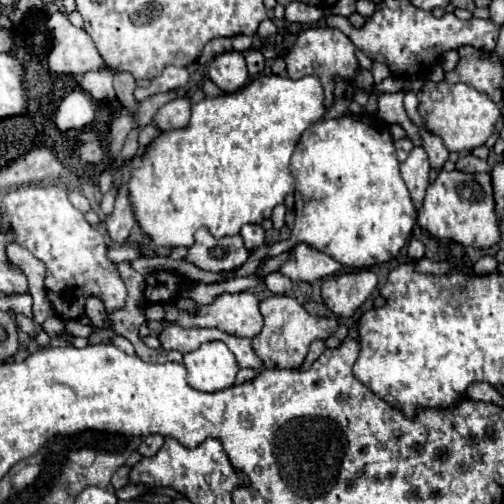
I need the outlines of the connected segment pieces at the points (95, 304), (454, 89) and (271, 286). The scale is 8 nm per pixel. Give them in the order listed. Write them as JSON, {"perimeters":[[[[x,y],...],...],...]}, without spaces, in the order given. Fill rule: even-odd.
{"perimeters":[[[[88,296],[88,300],[86,300],[86,314],[92,318],[96,328],[106,328],[108,326],[108,322],[106,322],[106,308],[104,308],[104,302],[98,296]]],[[[426,80],[422,90],[418,92],[418,112],[424,118],[424,126],[442,138],[448,152],[472,150],[482,146],[494,130],[496,120],[500,118],[498,106],[482,92],[474,90],[468,84],[448,84],[448,82],[432,82]],[[434,92],[438,96],[434,98]]],[[[272,272],[272,274],[268,274],[268,278],[266,278],[266,286],[268,286],[268,290],[272,290],[274,294],[284,294],[284,292],[290,290],[292,280],[290,280],[288,276],[280,274],[280,272]]]]}

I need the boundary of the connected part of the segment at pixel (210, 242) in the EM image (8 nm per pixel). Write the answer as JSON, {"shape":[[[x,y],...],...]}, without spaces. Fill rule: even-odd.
{"shape":[[[200,228],[194,234],[196,242],[188,250],[188,262],[196,264],[208,272],[230,272],[244,264],[248,252],[244,248],[242,236],[214,238],[206,228]]]}

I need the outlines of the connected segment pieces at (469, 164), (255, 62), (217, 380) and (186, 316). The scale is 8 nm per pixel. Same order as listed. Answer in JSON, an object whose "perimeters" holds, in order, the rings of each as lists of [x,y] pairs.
{"perimeters":[[[[468,154],[468,156],[462,156],[456,162],[456,170],[462,170],[462,172],[490,172],[490,166],[488,166],[486,160],[480,160],[480,158]]],[[[250,49],[245,52],[245,61],[250,77],[256,77],[262,73],[265,67],[265,58],[257,49]]],[[[206,342],[198,350],[184,354],[188,384],[200,392],[218,392],[234,386],[240,370],[234,354],[224,342]]],[[[224,292],[220,296],[214,298],[212,304],[206,304],[206,306],[198,306],[198,310],[192,314],[192,312],[186,312],[182,308],[178,308],[176,302],[172,304],[162,304],[164,308],[164,320],[168,324],[178,324],[182,328],[218,328],[226,334],[234,334],[234,336],[244,336],[244,338],[254,338],[260,330],[262,330],[262,314],[258,310],[258,298],[250,292],[238,292],[238,294],[230,294],[230,292]]]]}

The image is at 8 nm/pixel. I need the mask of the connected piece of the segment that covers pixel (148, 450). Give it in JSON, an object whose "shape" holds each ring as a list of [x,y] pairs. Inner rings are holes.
{"shape":[[[158,434],[146,436],[146,438],[142,440],[138,452],[140,452],[142,456],[154,456],[154,454],[162,448],[162,444],[164,444],[164,438],[162,438],[162,436],[158,436]]]}

